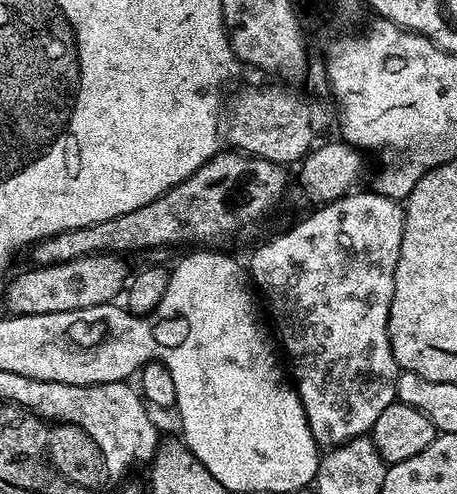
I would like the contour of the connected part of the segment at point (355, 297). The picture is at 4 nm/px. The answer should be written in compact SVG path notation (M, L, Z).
M370 190L359 191L352 191L350 194L341 197L340 200L333 200L329 204L316 207L314 209L316 212L312 216L305 217L300 224L293 225L288 232L283 232L280 236L265 241L252 254L251 268L249 264L250 279L253 281L265 308L265 303L267 303L267 308L271 311L272 321L270 320L270 323L273 325L274 335L277 337L281 348L281 343L283 343L284 349L282 348L282 351L285 356L285 351L287 351L287 356L291 359L292 369L290 368L290 371L293 373L293 387L301 398L301 406L307 415L309 430L313 434L316 444L320 446L338 446L347 440L368 435L373 422L377 422L378 416L381 415L381 410L385 410L385 406L396 403L395 379L399 377L401 371L399 363L393 358L393 350L389 346L389 306L393 302L393 282L401 254L403 204L398 200L390 200Z

